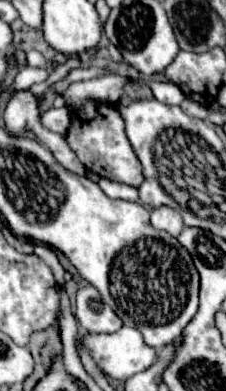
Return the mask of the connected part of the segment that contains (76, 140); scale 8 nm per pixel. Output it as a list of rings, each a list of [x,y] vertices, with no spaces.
[[[120,97],[116,105],[110,105],[106,101],[86,101],[82,109],[72,111],[72,123],[66,133],[66,141],[88,171],[106,177],[110,181],[140,187],[144,181],[142,167],[124,133],[124,121],[118,109],[118,105],[130,105],[130,103],[132,103],[130,97]]]

